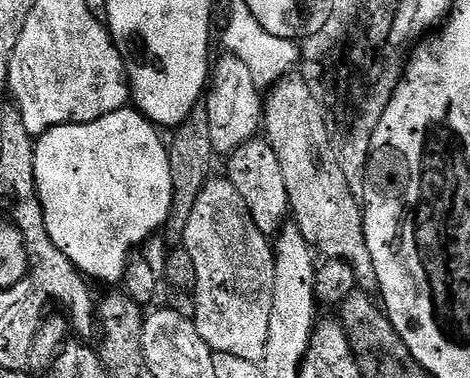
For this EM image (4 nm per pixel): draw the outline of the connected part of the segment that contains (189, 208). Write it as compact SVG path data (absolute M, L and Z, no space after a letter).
M204 102L195 105L182 125L175 130L175 137L169 143L170 174L173 180L173 207L170 208L169 219L165 226L165 240L168 246L179 247L183 244L185 226L193 213L193 204L197 196L212 178L213 159L216 158L215 148L210 138L208 107Z

